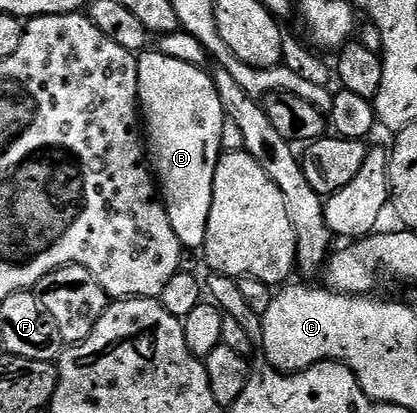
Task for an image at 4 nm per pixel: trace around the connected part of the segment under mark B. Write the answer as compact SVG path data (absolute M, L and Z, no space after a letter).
M145 51L137 57L137 70L137 99L143 118L143 133L147 138L147 160L155 174L159 196L171 219L171 231L179 235L179 243L186 250L200 250L207 239L207 219L211 215L215 171L223 156L221 136L226 119L225 105L219 99L212 76L205 69L191 67L191 63L179 63L179 59L171 59L162 53Z

